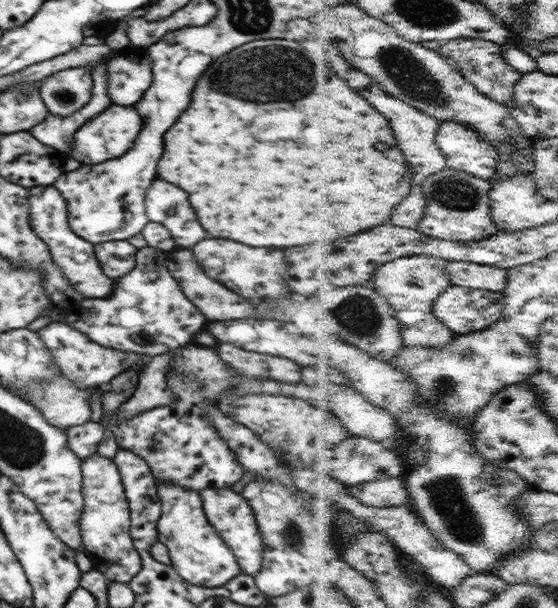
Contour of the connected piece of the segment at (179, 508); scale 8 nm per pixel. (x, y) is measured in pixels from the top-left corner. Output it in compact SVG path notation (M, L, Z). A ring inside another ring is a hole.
M157 480L161 514L157 521L158 540L166 545L171 566L184 581L204 588L220 587L242 574L232 551L208 521L199 490Z

